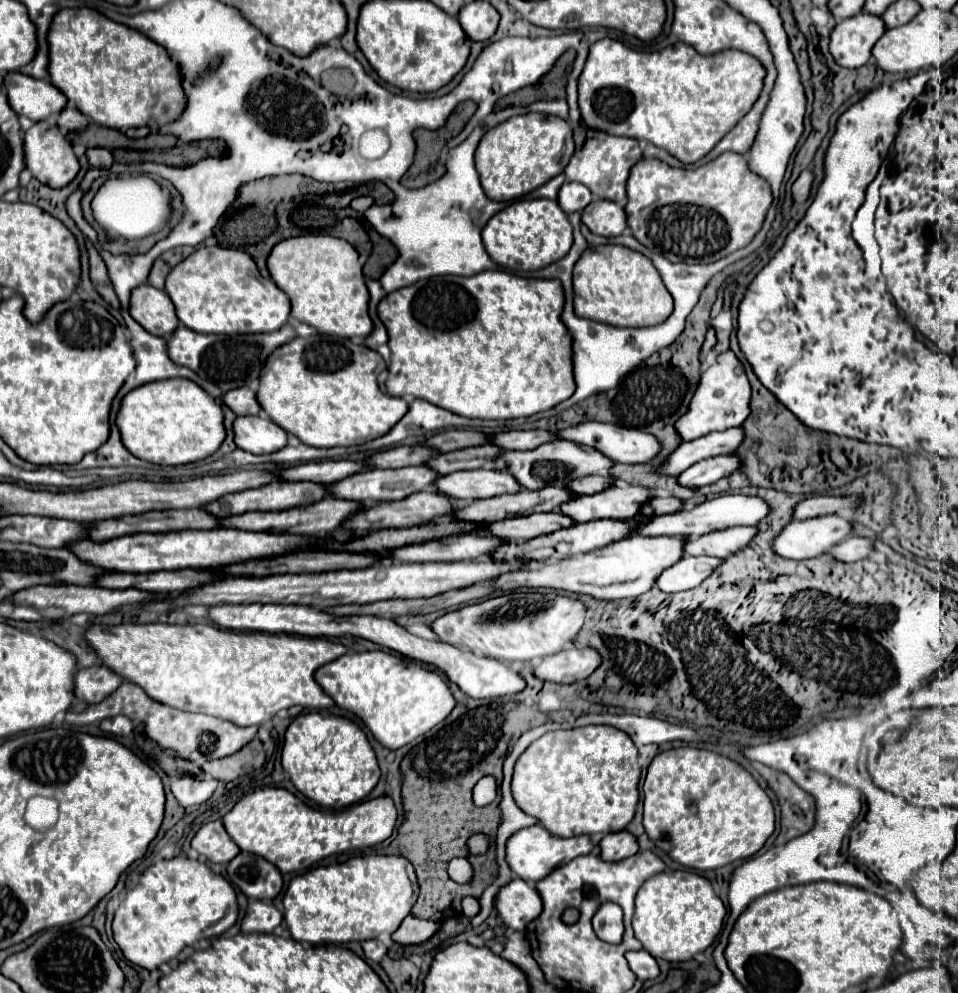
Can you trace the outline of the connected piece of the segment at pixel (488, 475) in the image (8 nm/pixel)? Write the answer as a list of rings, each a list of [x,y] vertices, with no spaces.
[[[465,470],[439,476],[435,480],[435,492],[453,500],[481,500],[499,494],[515,494],[521,486],[509,472],[497,470]]]

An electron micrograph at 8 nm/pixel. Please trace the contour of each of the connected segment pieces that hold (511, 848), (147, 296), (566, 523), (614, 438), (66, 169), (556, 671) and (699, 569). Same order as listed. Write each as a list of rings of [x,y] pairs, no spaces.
[[[539,824],[523,828],[519,832],[515,832],[509,840],[507,840],[507,850],[505,850],[505,860],[511,866],[511,872],[519,878],[523,878],[525,882],[539,882],[543,880],[551,870],[555,870],[559,864],[571,862],[573,858],[581,856],[581,854],[589,854],[593,850],[589,836],[571,836],[571,838],[555,838],[551,834],[547,834],[547,830]]]
[[[149,284],[137,286],[131,292],[129,314],[139,322],[147,332],[155,336],[169,336],[177,328],[179,318],[175,316],[173,302],[163,290],[157,290]]]
[[[549,512],[549,514],[531,514],[531,516],[511,518],[507,522],[491,522],[481,526],[481,530],[489,530],[491,534],[495,534],[495,538],[523,542],[535,536],[551,534],[561,528],[569,528],[573,524],[575,522],[569,516],[563,516],[561,512]]]
[[[583,422],[565,430],[555,432],[557,440],[569,440],[569,442],[579,442],[583,446],[591,446],[599,450],[603,456],[613,458],[613,462],[625,462],[625,464],[637,464],[637,462],[647,462],[659,452],[659,442],[655,436],[639,432],[639,430],[629,430],[623,426],[615,424],[603,424],[603,422]]]
[[[41,120],[35,122],[23,138],[23,146],[25,146],[25,168],[39,178],[39,182],[51,186],[51,188],[63,188],[67,186],[79,172],[79,162],[73,154],[71,144],[67,142],[67,138],[57,130],[55,124],[51,124],[49,120]]]
[[[569,646],[559,654],[545,658],[537,668],[535,674],[543,680],[551,680],[557,684],[571,684],[577,680],[585,680],[599,668],[599,652],[591,650],[591,646]]]
[[[711,556],[683,558],[683,562],[675,562],[675,566],[663,570],[655,586],[661,592],[669,592],[669,594],[695,588],[719,566],[719,562],[721,558],[711,558]]]

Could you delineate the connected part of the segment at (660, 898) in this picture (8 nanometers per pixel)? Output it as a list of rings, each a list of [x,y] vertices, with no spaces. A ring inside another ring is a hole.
[[[665,870],[643,882],[635,898],[635,914],[633,914],[633,930],[635,938],[643,944],[643,948],[653,956],[667,962],[685,962],[691,960],[697,952],[703,952],[713,944],[719,934],[725,918],[725,906],[719,896],[713,892],[713,886],[707,878],[689,872],[689,870]]]

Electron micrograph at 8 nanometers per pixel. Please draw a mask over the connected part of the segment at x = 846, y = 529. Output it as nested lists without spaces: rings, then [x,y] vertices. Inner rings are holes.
[[[835,514],[811,520],[793,520],[771,542],[773,552],[787,560],[805,560],[825,554],[851,534],[851,522]]]

